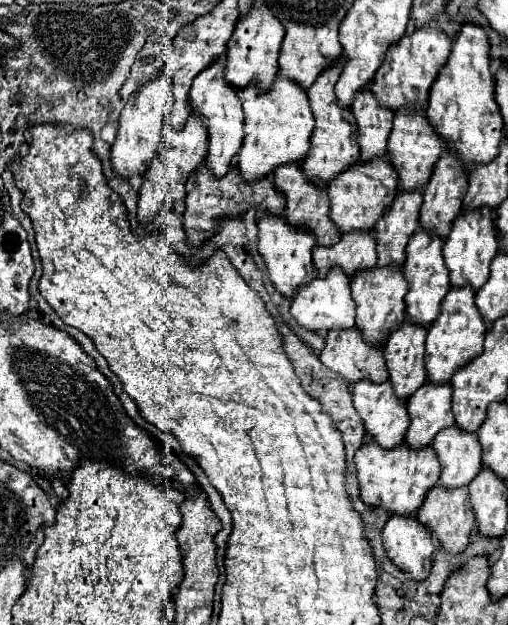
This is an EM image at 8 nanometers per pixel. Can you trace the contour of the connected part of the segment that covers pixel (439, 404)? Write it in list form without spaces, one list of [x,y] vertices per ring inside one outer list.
[[[424,383],[408,399],[410,427],[406,431],[406,445],[414,449],[424,449],[432,445],[432,439],[438,431],[454,425],[454,415],[450,409],[452,387]]]

